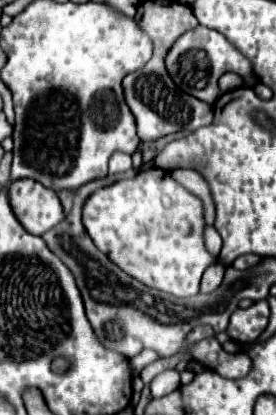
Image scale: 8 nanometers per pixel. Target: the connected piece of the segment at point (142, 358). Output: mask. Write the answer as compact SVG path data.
M142 351L132 359L130 359L130 367L132 369L132 375L134 377L139 376L140 372L148 363L152 363L152 361L156 361L158 359L158 355L154 353L154 351Z

